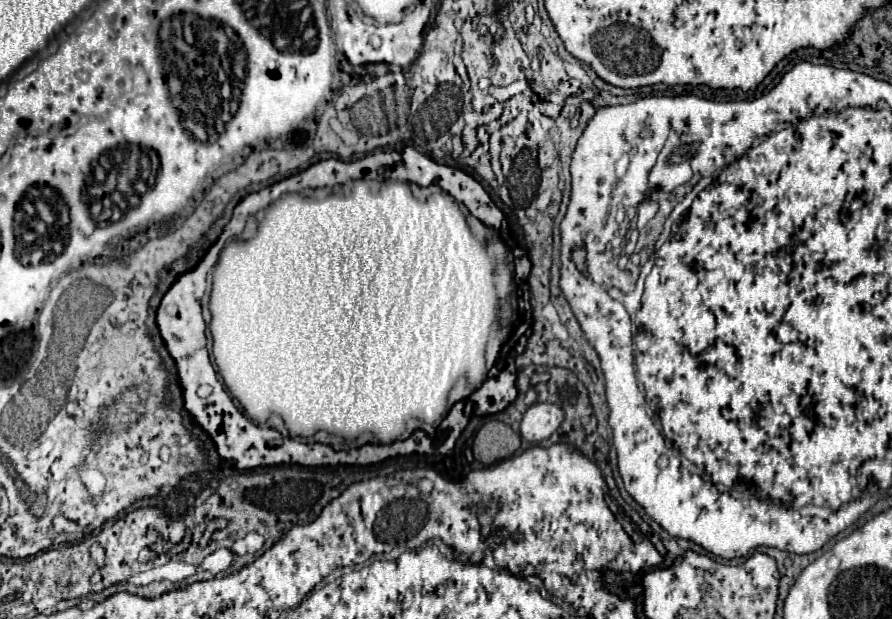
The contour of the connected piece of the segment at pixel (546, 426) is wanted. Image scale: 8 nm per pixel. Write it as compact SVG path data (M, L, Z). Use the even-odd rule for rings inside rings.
M532 404L520 422L522 440L536 444L550 438L564 420L564 412L556 404Z

